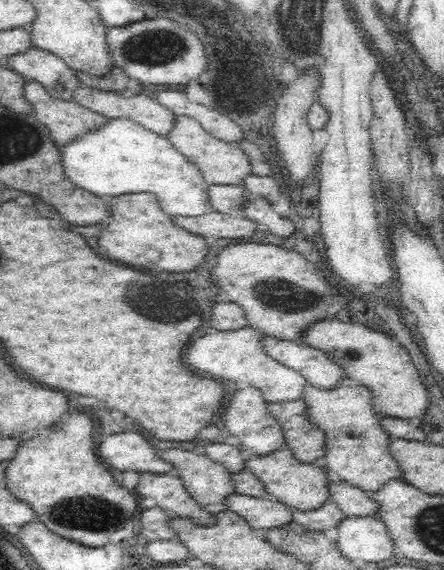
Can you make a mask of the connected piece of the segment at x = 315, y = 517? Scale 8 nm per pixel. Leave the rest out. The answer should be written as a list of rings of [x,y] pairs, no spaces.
[[[330,500],[316,510],[300,511],[297,509],[294,522],[310,530],[324,531],[330,528],[337,529],[349,517],[342,506]]]

